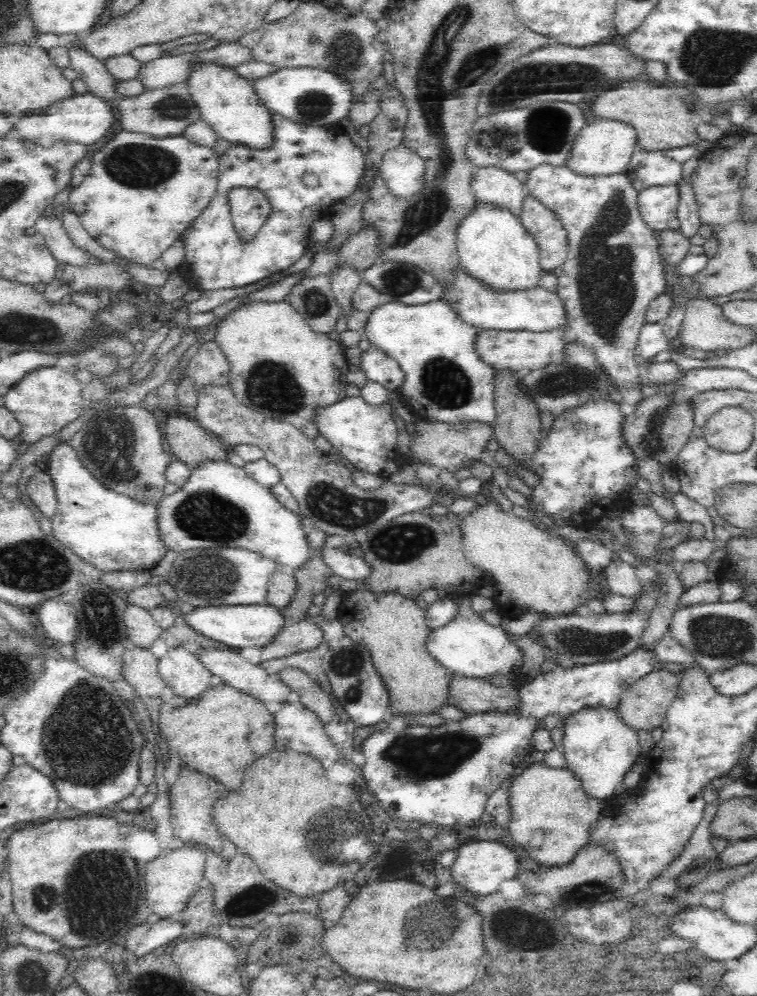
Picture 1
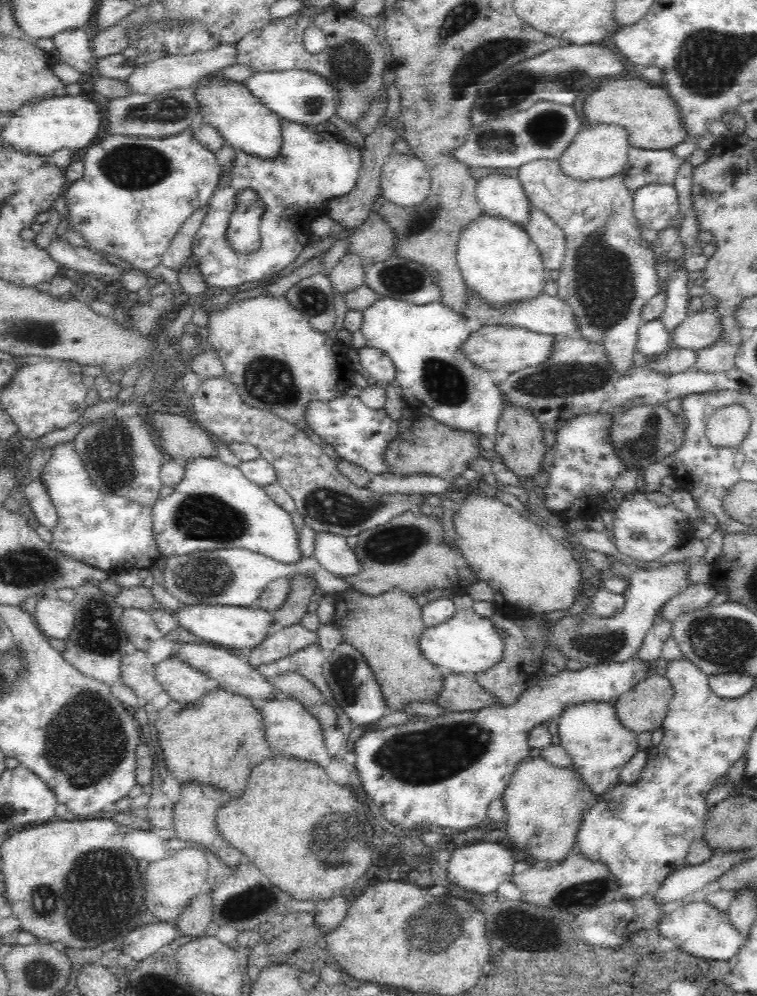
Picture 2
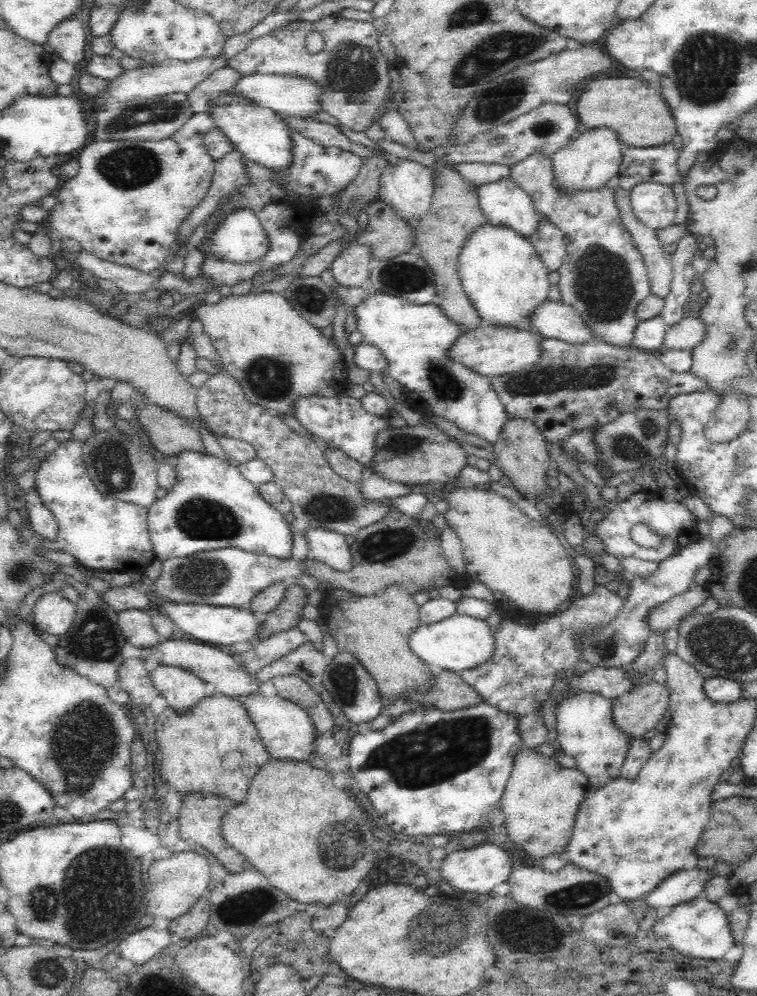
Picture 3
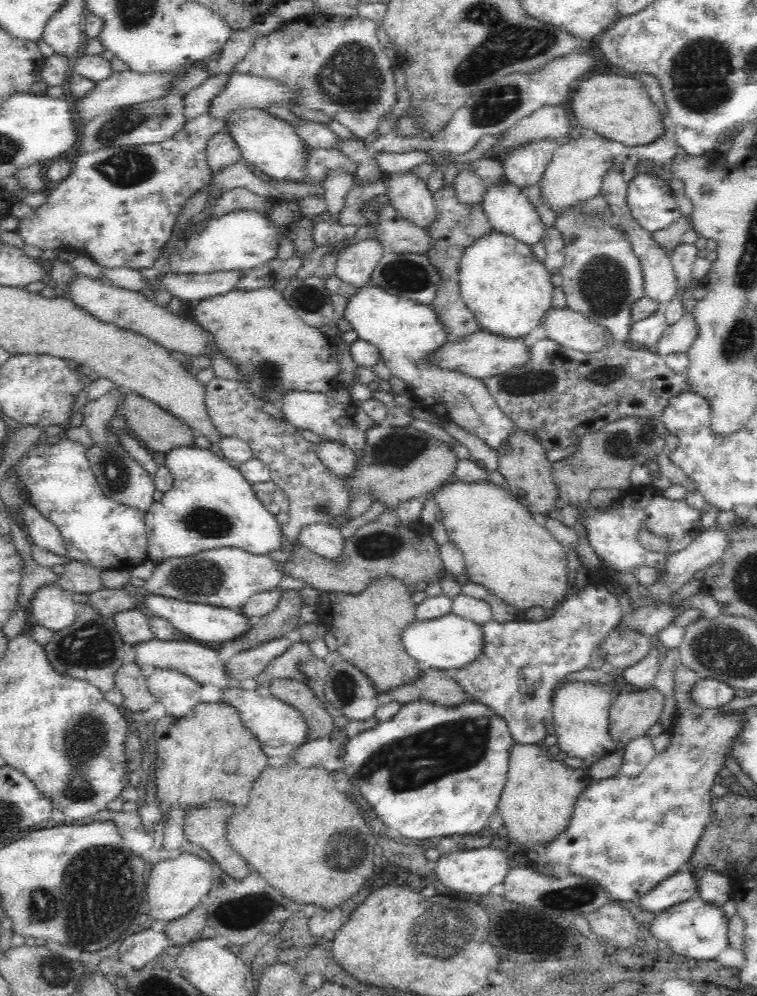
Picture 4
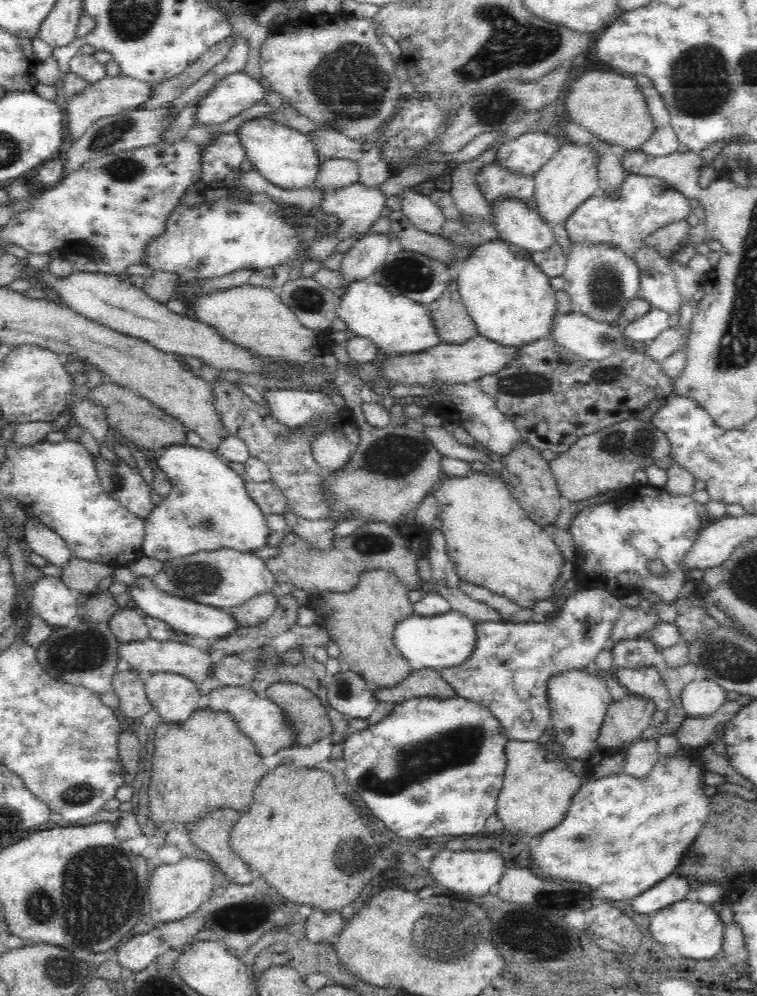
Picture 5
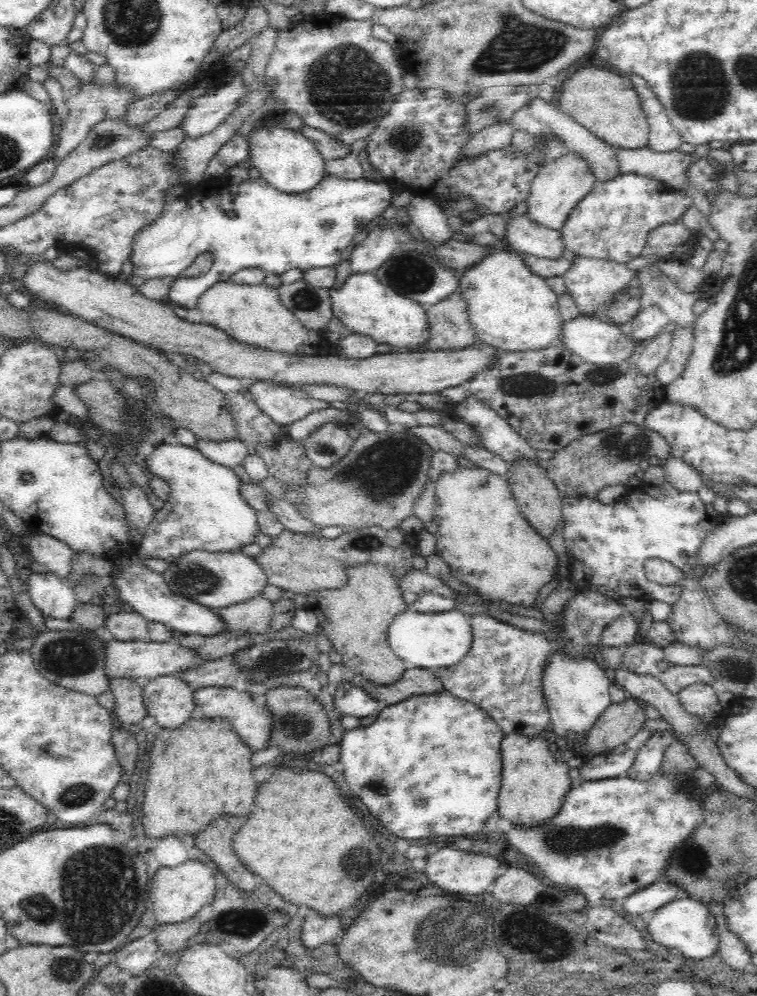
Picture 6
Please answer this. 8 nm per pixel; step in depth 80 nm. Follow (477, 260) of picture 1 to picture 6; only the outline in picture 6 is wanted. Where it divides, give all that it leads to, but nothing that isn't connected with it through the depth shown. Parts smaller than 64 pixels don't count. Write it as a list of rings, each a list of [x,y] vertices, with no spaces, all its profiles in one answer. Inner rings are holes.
[[[496,245],[487,252],[473,267],[467,268],[459,278],[459,288],[467,302],[469,321],[480,343],[507,352],[530,352],[546,350],[558,346],[562,341],[564,320],[558,311],[558,296],[546,285],[545,279],[534,275],[522,261],[522,254],[510,247]]]

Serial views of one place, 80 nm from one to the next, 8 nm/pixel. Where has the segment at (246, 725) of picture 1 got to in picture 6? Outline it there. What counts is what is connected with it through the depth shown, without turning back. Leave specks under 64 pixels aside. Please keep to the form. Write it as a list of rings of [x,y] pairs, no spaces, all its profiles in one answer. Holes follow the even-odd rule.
[[[188,719],[173,729],[156,729],[145,782],[142,826],[148,838],[176,832],[198,834],[224,814],[244,816],[252,810],[256,782],[250,766],[250,747],[226,719]]]

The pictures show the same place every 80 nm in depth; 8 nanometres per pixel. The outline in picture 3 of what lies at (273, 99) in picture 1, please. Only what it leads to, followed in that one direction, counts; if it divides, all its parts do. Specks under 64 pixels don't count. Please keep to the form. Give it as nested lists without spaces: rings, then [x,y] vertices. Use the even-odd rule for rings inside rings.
[[[241,75],[230,91],[238,97],[250,99],[250,103],[258,106],[274,109],[279,115],[289,114],[290,116],[301,116],[311,118],[318,110],[322,110],[322,105],[318,101],[320,87],[310,83],[310,79],[300,76],[280,76],[280,75]]]

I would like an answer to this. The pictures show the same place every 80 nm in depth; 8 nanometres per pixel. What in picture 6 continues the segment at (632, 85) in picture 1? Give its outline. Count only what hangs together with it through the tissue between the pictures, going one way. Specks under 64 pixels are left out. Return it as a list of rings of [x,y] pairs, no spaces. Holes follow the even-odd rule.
[[[584,66],[576,74],[564,78],[564,84],[554,84],[562,86],[562,90],[558,90],[558,102],[555,102],[562,112],[569,114],[599,140],[617,148],[638,149],[647,146],[649,124],[640,108],[638,93],[634,91],[630,79],[596,66]]]

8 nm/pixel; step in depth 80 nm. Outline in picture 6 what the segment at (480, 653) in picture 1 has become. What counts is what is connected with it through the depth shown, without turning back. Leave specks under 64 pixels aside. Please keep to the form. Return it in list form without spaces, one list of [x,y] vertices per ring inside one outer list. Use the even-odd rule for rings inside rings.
[[[408,608],[392,618],[386,630],[392,653],[402,659],[405,670],[445,668],[458,664],[472,644],[469,617],[456,609],[445,612],[418,612]]]

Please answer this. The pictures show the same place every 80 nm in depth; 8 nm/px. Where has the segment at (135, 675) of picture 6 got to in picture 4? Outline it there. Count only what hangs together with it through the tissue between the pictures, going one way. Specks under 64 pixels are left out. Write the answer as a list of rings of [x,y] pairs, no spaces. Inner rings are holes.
[[[154,638],[152,640],[146,640],[146,642],[132,644],[132,649],[134,649],[134,663],[140,668],[146,665],[152,665],[156,669],[182,672],[182,674],[192,677],[194,681],[198,681],[201,685],[213,684],[221,690],[238,686],[234,679],[228,677],[226,667],[218,659],[216,651],[202,644],[176,639],[163,641]]]

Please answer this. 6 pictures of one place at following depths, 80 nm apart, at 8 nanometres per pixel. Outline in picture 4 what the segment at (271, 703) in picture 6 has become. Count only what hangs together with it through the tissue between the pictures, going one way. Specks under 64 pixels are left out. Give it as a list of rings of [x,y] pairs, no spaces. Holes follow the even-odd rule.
[[[275,678],[268,686],[270,696],[282,700],[300,711],[306,721],[306,742],[331,736],[333,720],[325,705],[306,683]]]

